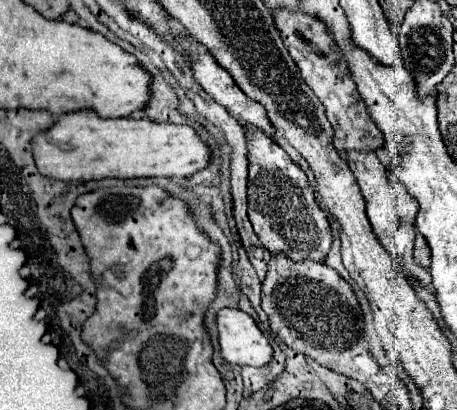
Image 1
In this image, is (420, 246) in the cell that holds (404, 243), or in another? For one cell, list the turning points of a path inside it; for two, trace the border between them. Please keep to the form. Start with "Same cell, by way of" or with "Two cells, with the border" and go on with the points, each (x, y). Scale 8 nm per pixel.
Two cells, with the border (417, 233), (412, 256), (415, 257), (416, 264), (429, 268)

